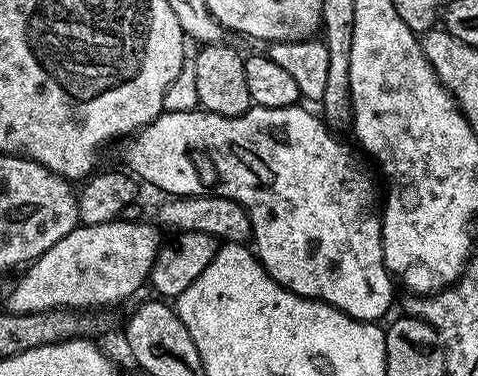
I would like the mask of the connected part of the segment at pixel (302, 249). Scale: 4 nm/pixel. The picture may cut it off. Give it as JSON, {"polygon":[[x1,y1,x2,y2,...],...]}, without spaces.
{"polygon":[[301,104,289,105,288,107,264,107,254,105,243,117,225,117,215,113,207,113,205,109,185,109,175,113,164,111,152,123,148,123,144,128,139,129,125,142,122,149,122,157,126,160,125,168,139,182,147,181,150,185,155,185,160,192,166,193,170,197,227,197,236,203,240,203,248,211,250,216,250,231,252,234,252,248,261,261,262,266,276,279,278,284,286,289,291,289,296,295,301,297,313,297,315,301,323,301,326,305,336,307,341,313,347,313,350,317,355,317,357,321,381,322,382,316,390,309,390,304,394,301,394,285,392,274,387,269,382,258,382,206,380,200,380,181,370,174,370,169,366,166,367,158,361,152,349,149,346,145,341,145,337,141,335,134,328,128,325,120,317,112,309,113,302,109]]}

